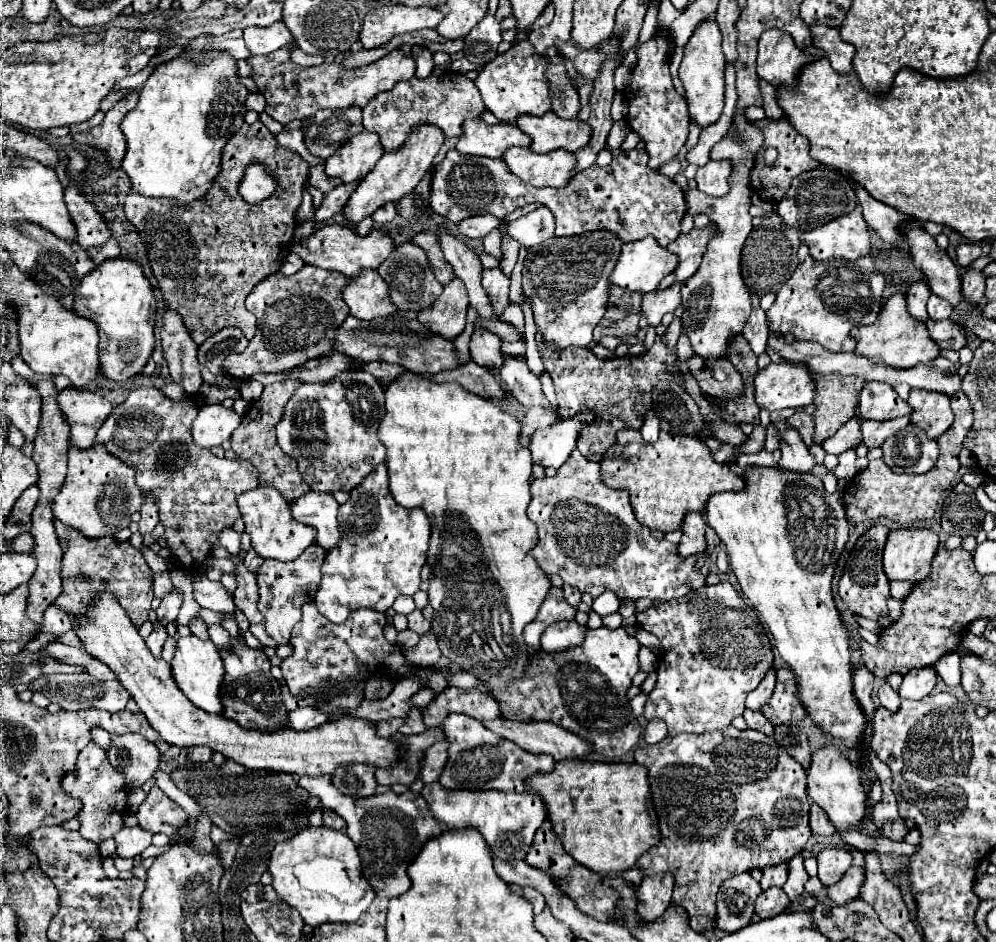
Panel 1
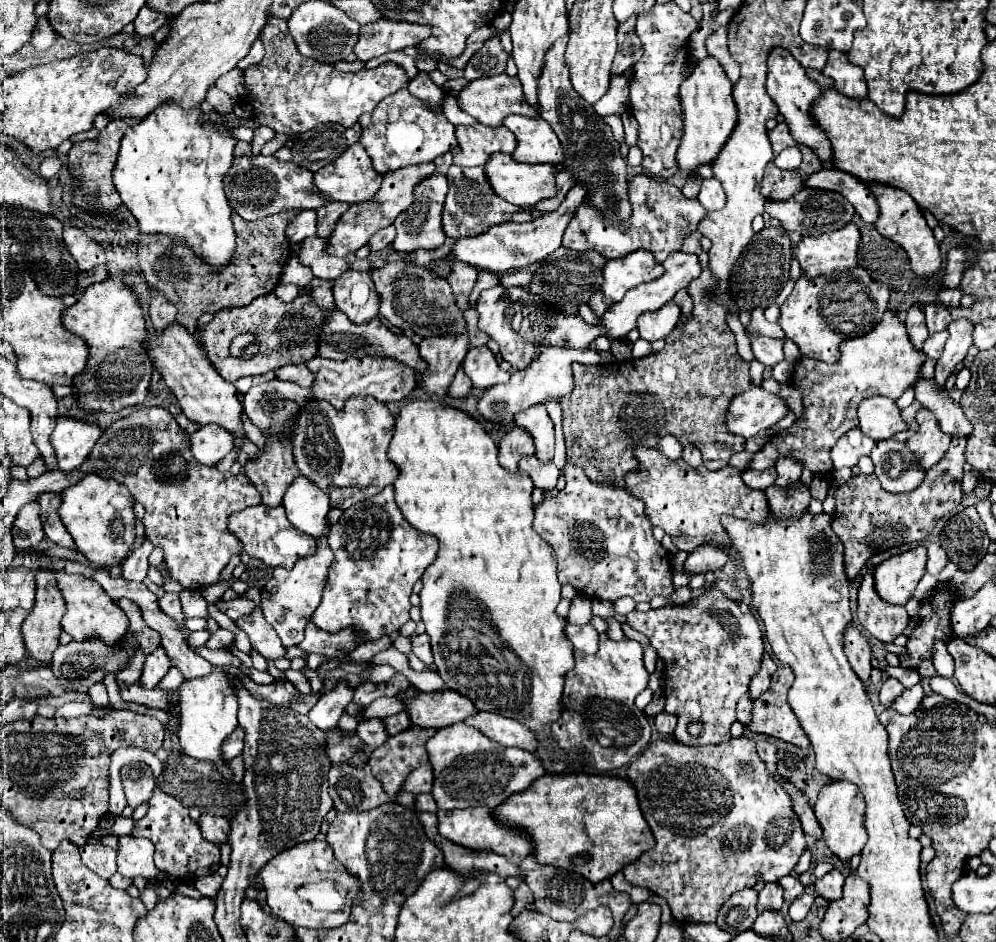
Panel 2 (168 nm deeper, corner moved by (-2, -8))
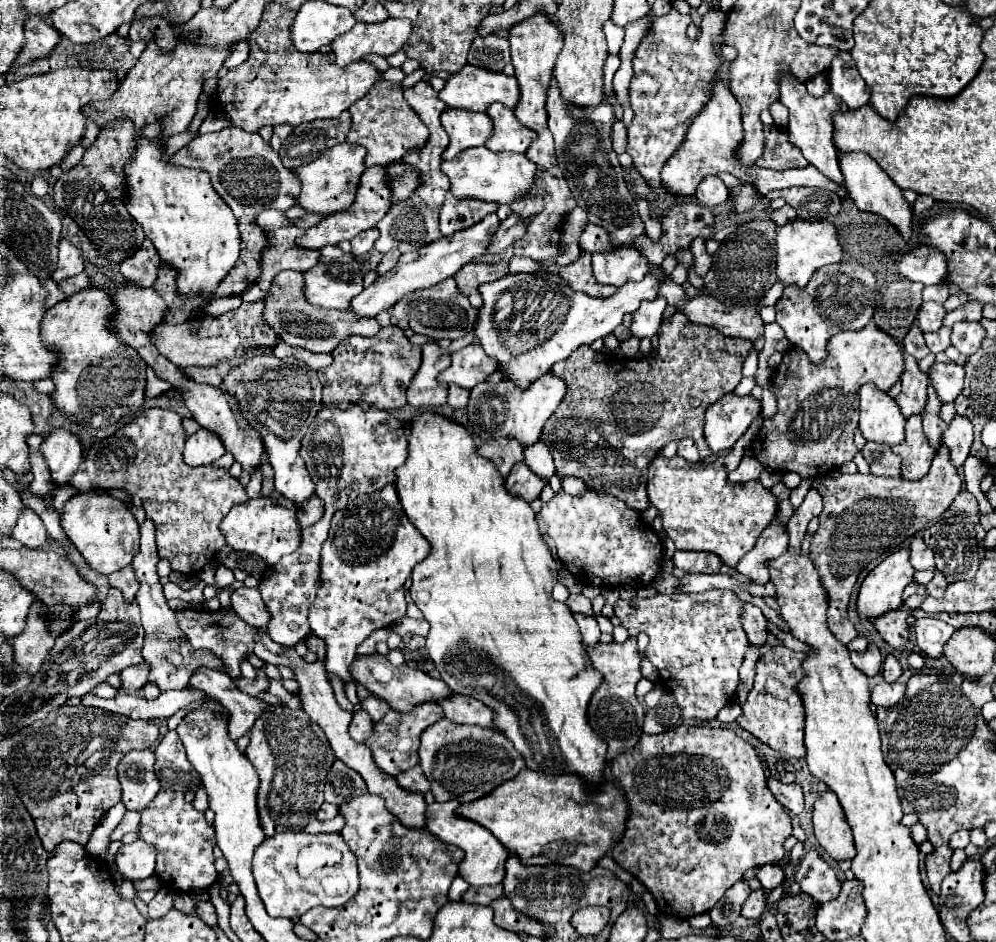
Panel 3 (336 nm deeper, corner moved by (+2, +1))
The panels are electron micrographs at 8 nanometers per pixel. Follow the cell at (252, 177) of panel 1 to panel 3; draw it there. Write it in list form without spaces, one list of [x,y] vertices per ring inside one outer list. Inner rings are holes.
[[[233,127],[217,133],[197,135],[191,143],[179,149],[169,163],[207,171],[213,189],[233,209],[237,219],[255,217],[265,209],[287,211],[293,207],[293,193],[301,189],[301,185],[293,181],[293,171],[281,165],[279,155],[269,147],[269,143],[265,143],[257,133],[241,133],[241,129]]]

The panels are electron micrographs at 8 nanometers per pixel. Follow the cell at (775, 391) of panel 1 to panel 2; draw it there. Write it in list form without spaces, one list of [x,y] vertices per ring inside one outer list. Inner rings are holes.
[[[755,386],[733,398],[727,412],[727,428],[733,434],[751,438],[775,426],[787,412],[789,406],[781,396],[767,392],[763,386]]]

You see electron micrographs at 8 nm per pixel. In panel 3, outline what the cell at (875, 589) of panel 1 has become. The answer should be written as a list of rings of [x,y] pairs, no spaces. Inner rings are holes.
[[[905,611],[885,613],[885,617],[879,617],[877,621],[873,621],[873,625],[877,627],[877,631],[881,633],[881,637],[883,637],[895,651],[903,651],[903,649],[907,647],[911,629],[909,629],[909,625],[907,625],[907,613],[905,613]]]

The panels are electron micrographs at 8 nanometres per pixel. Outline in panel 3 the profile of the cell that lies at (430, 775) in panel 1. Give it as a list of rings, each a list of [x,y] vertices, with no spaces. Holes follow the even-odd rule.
[[[417,765],[413,769],[407,769],[405,773],[399,773],[397,783],[401,785],[401,789],[411,791],[411,793],[427,793],[429,791],[429,781],[423,775],[423,769]]]

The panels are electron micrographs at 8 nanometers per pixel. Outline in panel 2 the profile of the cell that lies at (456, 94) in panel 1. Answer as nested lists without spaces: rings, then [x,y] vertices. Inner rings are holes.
[[[401,88],[399,92],[391,94],[389,98],[383,98],[377,108],[371,114],[363,114],[359,118],[359,124],[363,128],[359,142],[365,146],[367,154],[373,160],[373,166],[377,172],[387,174],[397,168],[405,168],[411,164],[423,164],[431,162],[445,152],[457,148],[455,138],[455,126],[447,122],[443,114],[443,102],[447,94],[439,102],[437,108],[417,100],[407,88]]]

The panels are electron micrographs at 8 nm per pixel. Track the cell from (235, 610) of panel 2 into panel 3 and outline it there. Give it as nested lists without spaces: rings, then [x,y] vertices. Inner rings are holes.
[[[247,587],[237,589],[231,595],[231,607],[251,627],[265,629],[271,621],[271,613],[269,613],[267,605],[263,603],[259,589],[247,589]]]

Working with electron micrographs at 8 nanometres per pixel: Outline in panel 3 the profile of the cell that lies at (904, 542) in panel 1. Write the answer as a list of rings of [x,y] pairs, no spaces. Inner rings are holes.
[[[901,549],[881,561],[863,581],[857,595],[857,615],[861,621],[873,621],[901,607],[903,589],[913,581],[909,549]]]

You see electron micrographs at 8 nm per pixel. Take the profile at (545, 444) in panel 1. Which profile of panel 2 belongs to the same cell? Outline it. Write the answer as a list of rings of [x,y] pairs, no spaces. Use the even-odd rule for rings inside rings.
[[[537,454],[523,456],[519,460],[519,470],[527,472],[531,476],[533,484],[541,490],[553,490],[557,484],[557,478],[561,474],[561,470],[553,462],[541,462],[537,458]]]

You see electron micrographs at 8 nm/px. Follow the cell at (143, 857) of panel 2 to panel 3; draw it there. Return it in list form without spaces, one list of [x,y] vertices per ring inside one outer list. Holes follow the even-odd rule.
[[[141,839],[131,845],[121,845],[115,865],[119,873],[129,881],[147,879],[149,875],[153,875],[155,869],[155,849]]]

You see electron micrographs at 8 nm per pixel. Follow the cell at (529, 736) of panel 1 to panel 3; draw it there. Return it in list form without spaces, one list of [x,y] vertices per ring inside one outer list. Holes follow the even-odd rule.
[[[449,695],[443,701],[437,701],[443,707],[445,717],[453,723],[469,723],[481,727],[493,727],[493,711],[481,701],[467,695]]]

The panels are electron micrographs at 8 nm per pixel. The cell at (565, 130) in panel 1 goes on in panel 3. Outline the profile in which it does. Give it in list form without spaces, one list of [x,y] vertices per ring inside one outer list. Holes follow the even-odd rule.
[[[489,105],[485,111],[493,121],[493,133],[485,141],[485,147],[491,151],[513,151],[513,153],[525,153],[525,149],[531,145],[535,133],[531,129],[525,129],[511,109],[505,105]]]

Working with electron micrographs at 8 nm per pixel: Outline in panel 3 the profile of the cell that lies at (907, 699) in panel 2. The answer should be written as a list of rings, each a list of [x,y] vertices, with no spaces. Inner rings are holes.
[[[879,683],[871,689],[871,703],[875,707],[893,707],[901,701],[905,693],[905,683]]]

